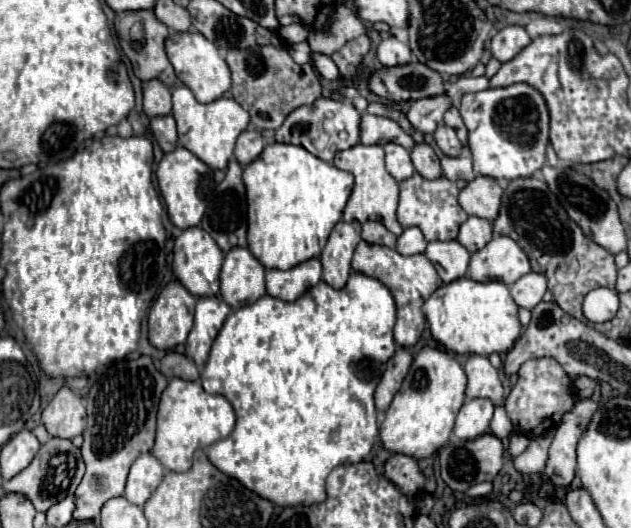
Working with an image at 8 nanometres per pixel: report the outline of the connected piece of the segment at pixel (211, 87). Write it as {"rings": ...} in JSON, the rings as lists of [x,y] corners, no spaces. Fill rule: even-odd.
{"rings":[[[197,31],[175,33],[167,39],[165,51],[177,73],[177,79],[183,85],[187,85],[193,91],[193,95],[197,95],[199,103],[211,103],[211,101],[223,97],[225,91],[229,91],[231,71],[229,71],[225,59],[221,59],[217,47],[213,43],[209,43],[201,33],[197,33]]]}

